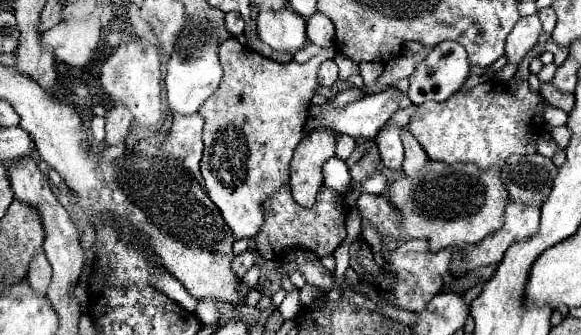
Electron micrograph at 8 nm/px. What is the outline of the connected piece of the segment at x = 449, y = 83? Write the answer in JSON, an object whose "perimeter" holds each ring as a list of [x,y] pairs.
{"perimeter":[[[444,41],[444,43],[436,45],[430,51],[430,55],[410,75],[408,97],[414,105],[422,105],[426,101],[446,101],[452,93],[456,93],[462,87],[462,83],[466,81],[468,75],[470,75],[470,63],[466,59],[464,47],[456,41]]]}

